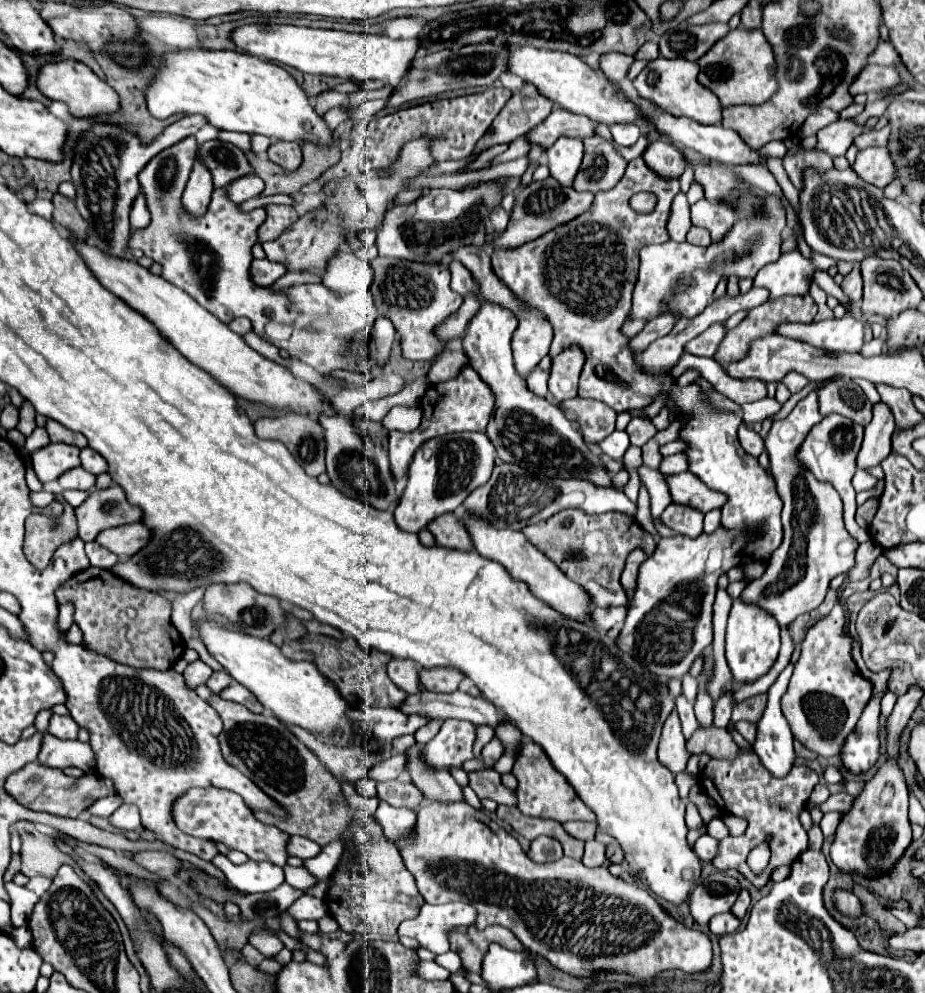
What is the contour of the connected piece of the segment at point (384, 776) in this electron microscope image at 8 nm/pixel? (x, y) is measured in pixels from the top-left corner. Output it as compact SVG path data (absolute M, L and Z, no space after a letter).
M396 754L396 756L392 756L390 760L386 760L386 762L378 764L378 766L374 766L374 768L368 772L368 776L374 778L374 780L378 780L378 782L386 782L386 780L398 778L402 770L406 770L406 754Z

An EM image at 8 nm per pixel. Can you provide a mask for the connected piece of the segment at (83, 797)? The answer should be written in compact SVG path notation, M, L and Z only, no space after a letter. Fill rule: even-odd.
M36 762L26 764L18 772L10 774L6 778L6 792L10 792L10 796L14 796L14 800L18 800L18 804L22 804L28 810L48 812L48 814L56 814L56 816L64 816L64 818L78 818L96 800L116 794L114 784L110 784L109 779L96 773L84 774L82 778L76 780L76 778L66 776L62 770L48 768L48 766L42 766Z

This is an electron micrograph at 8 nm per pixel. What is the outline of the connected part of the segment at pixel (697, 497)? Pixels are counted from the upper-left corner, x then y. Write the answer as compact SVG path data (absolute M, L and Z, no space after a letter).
M690 472L666 476L666 480L672 492L672 502L676 504L692 506L704 514L714 508L722 508L722 504L726 504L726 496L722 492L710 490L702 480L698 480L698 476Z

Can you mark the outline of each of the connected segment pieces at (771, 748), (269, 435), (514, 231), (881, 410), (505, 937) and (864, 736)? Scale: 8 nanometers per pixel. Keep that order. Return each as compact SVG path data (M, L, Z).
M788 664L782 674L778 676L774 684L768 690L768 706L764 710L764 716L760 718L760 722L756 724L758 726L758 740L754 744L754 752L758 754L760 762L776 776L776 778L782 778L782 776L788 776L790 768L794 768L794 762L796 762L796 752L794 752L794 736L790 732L790 726L788 726L788 720L784 718L781 708L782 694L786 692L788 686L788 680L792 676L792 664Z
M292 412L280 418L260 418L254 430L258 438L282 442L306 474L320 476L324 472L324 432L308 416Z
M548 178L544 182L532 182L516 198L516 206L514 206L514 212L510 216L508 230L498 234L498 236L492 236L494 248L516 248L516 246L522 246L522 244L538 238L538 236L554 230L558 224L566 224L566 222L578 218L582 212L590 210L592 202L594 202L594 194L576 192L574 188L564 188L554 178Z
M886 404L874 406L874 418L864 430L864 442L856 456L856 466L866 470L882 464L882 460L890 454L890 436L894 432L894 416Z
M460 926L450 936L450 950L460 954L462 966L468 968L470 974L482 976L482 956L486 954L486 948L496 942L504 948L514 948L516 952L522 952L520 940L502 926L490 926L482 932L478 932L472 926Z
M852 638L852 656L856 665L858 666L860 673L864 675L865 678L870 678L874 682L874 696L870 698L868 706L864 708L854 732L850 732L850 736L846 738L844 746L842 746L842 752L840 752L840 758L842 758L842 764L848 772L852 774L860 774L860 772L866 772L870 770L878 758L880 758L880 700L882 696L888 692L888 678L890 678L890 670L882 670L882 672L870 672L866 667L865 662L861 655L860 644Z

